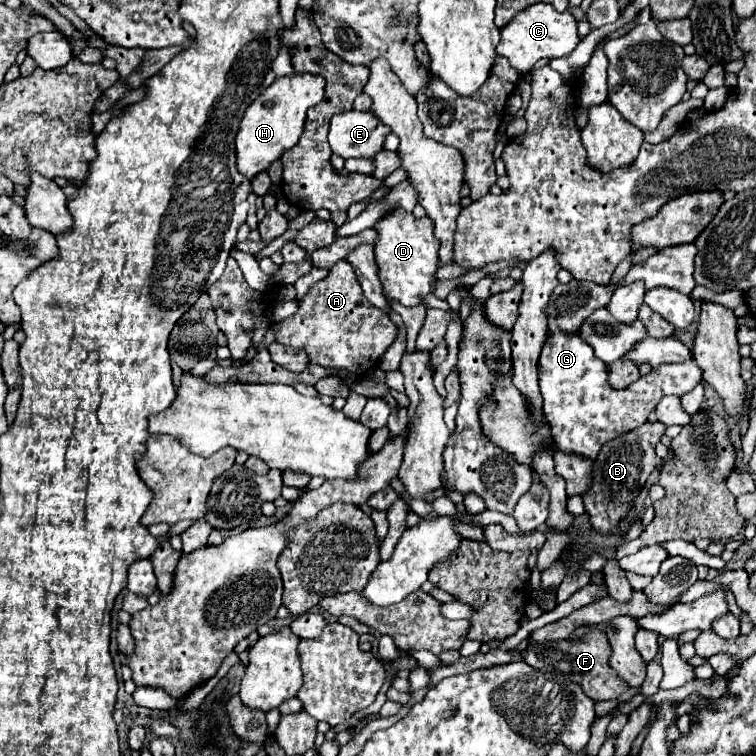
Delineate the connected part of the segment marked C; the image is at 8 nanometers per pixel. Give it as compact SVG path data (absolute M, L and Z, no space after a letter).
M537 3L527 7L525 11L519 11L505 27L499 29L501 31L501 41L495 47L497 55L503 55L505 59L509 59L511 67L515 67L519 73L529 73L533 69L533 65L547 57L565 57L569 55L577 43L577 21L575 17L565 11L565 13L557 13L551 5L547 3Z

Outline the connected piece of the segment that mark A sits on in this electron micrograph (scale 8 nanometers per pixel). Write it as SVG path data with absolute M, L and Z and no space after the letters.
M345 259L335 263L335 267L329 269L329 275L315 283L297 303L299 309L295 315L269 325L277 343L303 349L311 363L329 371L347 371L349 377L369 375L399 333L399 327L387 317L387 313L369 305L363 297L355 271Z

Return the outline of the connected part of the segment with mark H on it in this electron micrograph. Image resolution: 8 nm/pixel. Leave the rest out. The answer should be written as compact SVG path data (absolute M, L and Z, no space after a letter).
M295 73L293 77L279 77L275 79L261 95L255 99L241 121L241 129L237 133L237 169L247 179L253 179L257 173L267 171L267 167L279 159L287 149L297 145L305 113L309 107L323 101L325 95L325 79L313 73Z

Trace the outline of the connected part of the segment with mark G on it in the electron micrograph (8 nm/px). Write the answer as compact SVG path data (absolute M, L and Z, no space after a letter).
M555 329L543 343L539 357L543 413L551 425L555 445L563 453L595 459L607 441L613 441L627 431L641 427L663 395L683 397L693 387L697 387L703 379L703 371L695 361L679 365L663 363L659 367L653 367L649 375L639 377L639 381L619 391L609 385L607 377L607 365L595 357L591 345L587 345L579 333L565 333L561 329Z

